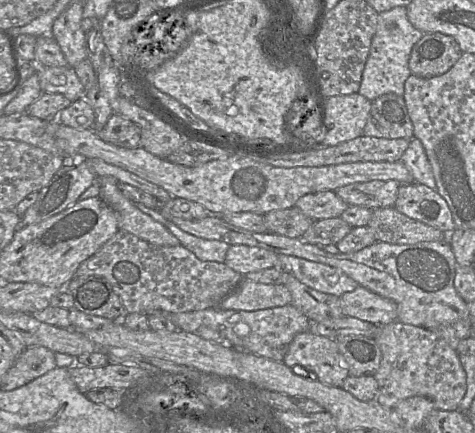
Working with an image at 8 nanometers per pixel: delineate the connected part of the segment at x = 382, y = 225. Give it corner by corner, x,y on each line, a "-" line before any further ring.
394,207
377,208
367,224
378,242
416,244
448,239
441,230
409,218

